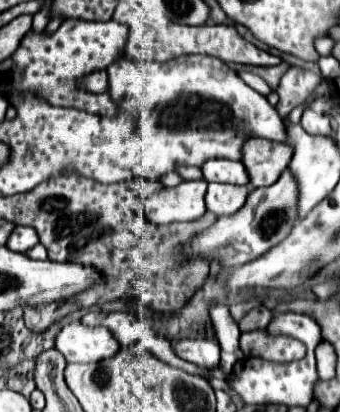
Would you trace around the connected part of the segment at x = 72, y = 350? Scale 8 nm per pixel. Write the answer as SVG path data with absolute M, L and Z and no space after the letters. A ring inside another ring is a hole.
M71 321L55 335L55 349L59 349L69 363L91 363L111 357L121 347L115 337L111 337L111 331Z

